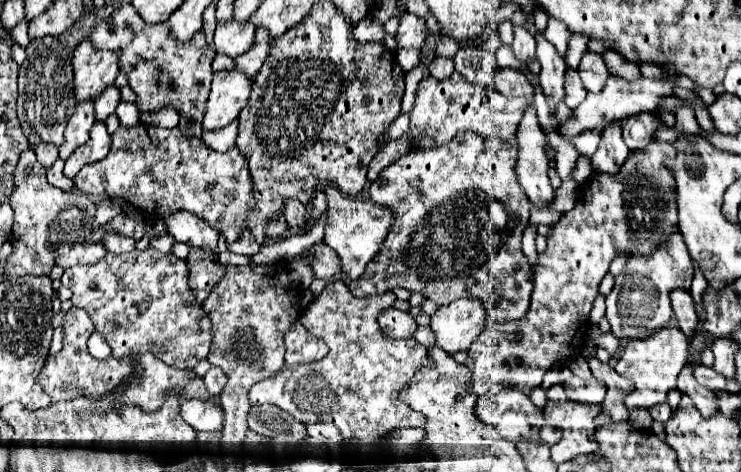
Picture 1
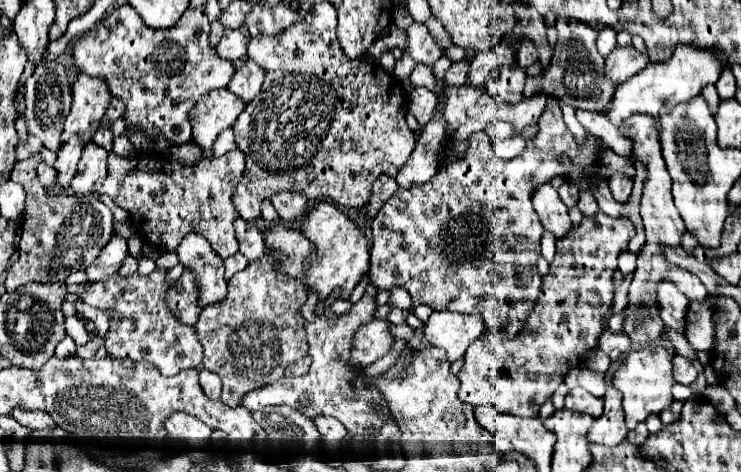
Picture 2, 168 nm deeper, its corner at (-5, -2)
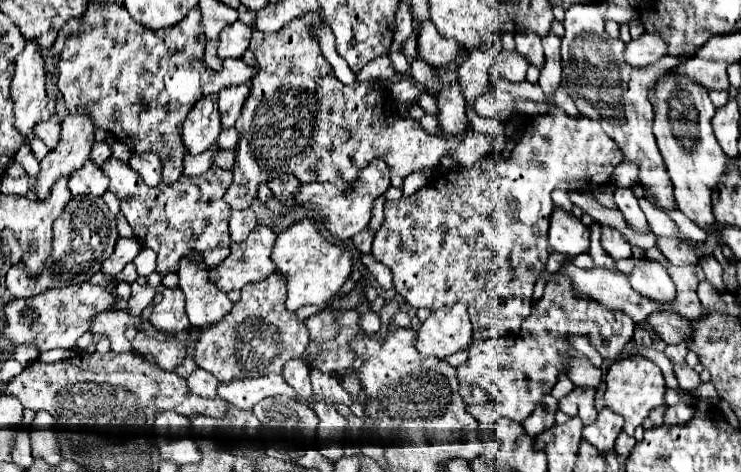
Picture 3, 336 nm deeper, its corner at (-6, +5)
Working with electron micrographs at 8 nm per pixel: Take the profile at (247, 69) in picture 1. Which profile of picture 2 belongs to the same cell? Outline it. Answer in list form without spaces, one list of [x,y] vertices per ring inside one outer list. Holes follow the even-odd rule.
[[[246,57],[244,65],[236,69],[236,75],[228,83],[228,89],[238,97],[242,97],[246,103],[250,103],[258,95],[262,81],[264,81],[264,69]]]

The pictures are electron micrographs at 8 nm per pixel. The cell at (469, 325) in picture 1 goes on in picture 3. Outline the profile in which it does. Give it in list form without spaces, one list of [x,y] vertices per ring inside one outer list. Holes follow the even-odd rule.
[[[453,304],[431,312],[431,316],[417,330],[413,346],[423,356],[447,358],[449,354],[469,348],[471,334],[473,328],[465,304]]]

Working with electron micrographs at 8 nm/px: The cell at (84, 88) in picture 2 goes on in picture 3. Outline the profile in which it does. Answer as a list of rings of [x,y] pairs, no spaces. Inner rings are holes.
[[[69,114],[61,124],[61,140],[53,152],[41,160],[41,172],[33,182],[33,192],[37,200],[47,200],[55,180],[71,176],[87,160],[93,146],[95,126],[91,118],[83,114]]]

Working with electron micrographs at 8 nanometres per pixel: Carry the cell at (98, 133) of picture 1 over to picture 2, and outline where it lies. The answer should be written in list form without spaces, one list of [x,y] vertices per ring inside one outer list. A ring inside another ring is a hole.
[[[86,143],[84,151],[82,151],[82,159],[78,163],[78,171],[72,179],[72,191],[78,195],[86,195],[92,193],[94,183],[106,177],[106,159],[108,159],[108,151],[100,145]]]

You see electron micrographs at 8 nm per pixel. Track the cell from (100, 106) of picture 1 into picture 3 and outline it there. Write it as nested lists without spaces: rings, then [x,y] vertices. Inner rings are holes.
[[[97,142],[97,144],[93,146],[93,150],[91,150],[89,160],[91,160],[93,164],[97,164],[97,166],[103,166],[103,162],[105,162],[109,156],[111,156],[109,144],[107,144],[107,142]]]

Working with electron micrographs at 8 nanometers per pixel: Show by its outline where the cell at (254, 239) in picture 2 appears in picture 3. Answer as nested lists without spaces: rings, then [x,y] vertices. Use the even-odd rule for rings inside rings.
[[[251,208],[245,210],[233,210],[231,218],[229,218],[229,236],[231,242],[241,242],[245,240],[245,236],[249,236],[249,232],[257,226],[257,218],[253,214]]]

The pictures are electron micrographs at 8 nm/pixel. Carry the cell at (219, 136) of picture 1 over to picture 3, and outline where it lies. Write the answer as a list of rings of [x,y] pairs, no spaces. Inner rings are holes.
[[[227,128],[219,134],[219,140],[217,144],[223,148],[223,150],[235,150],[235,144],[237,144],[237,132],[235,128]]]

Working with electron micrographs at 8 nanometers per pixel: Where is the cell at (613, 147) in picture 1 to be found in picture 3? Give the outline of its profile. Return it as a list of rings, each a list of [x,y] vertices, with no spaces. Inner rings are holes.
[[[615,190],[615,206],[621,210],[625,222],[635,230],[635,232],[649,232],[647,218],[643,210],[637,204],[637,198],[633,196],[631,190]]]

